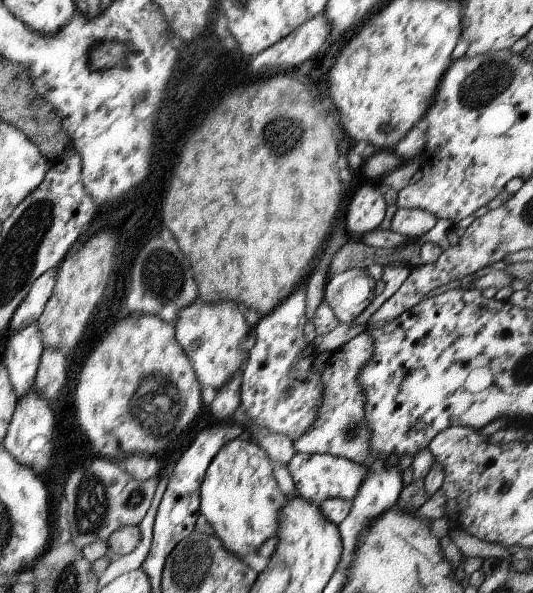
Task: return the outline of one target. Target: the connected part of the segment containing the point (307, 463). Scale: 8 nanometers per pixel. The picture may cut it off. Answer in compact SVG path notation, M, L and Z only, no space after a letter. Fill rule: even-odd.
M296 454L286 465L299 495L319 506L326 499L340 497L353 501L366 474L366 468L357 462L331 454Z

